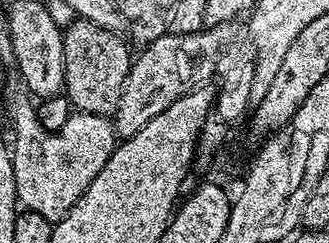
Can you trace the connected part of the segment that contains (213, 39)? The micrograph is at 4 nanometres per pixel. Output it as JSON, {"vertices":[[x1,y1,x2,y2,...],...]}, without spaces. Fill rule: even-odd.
{"vertices":[[206,28,196,34,167,34,145,45,139,51,142,53,133,57,118,108,113,114,115,133,122,138,136,134,140,126,152,122,156,114,168,110,176,98,199,87,209,76,213,77,215,56,224,43,222,34,222,28]]}

